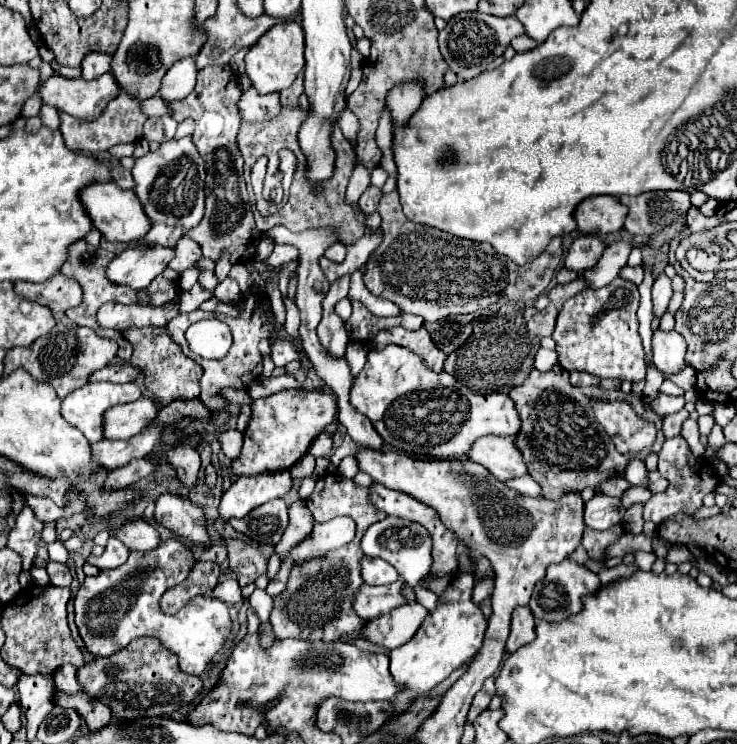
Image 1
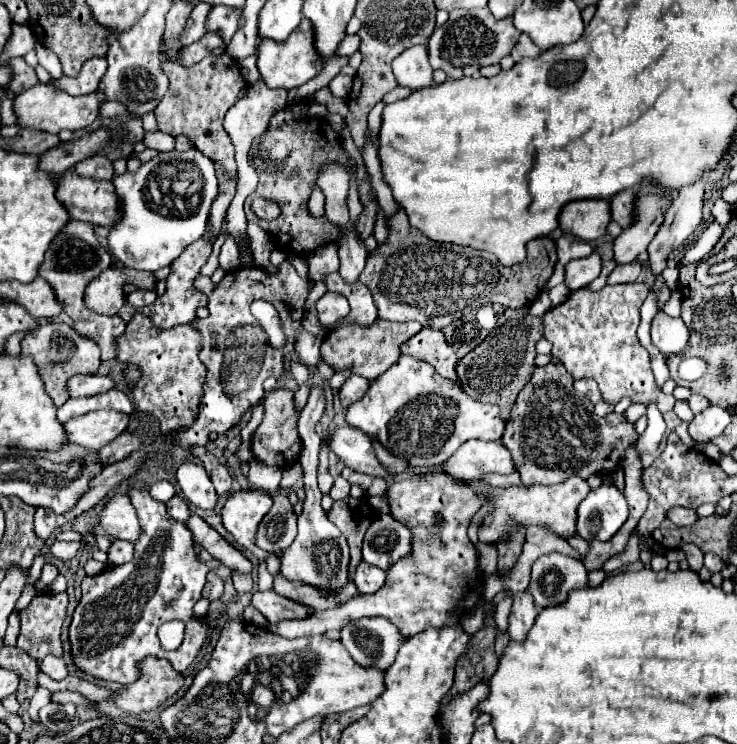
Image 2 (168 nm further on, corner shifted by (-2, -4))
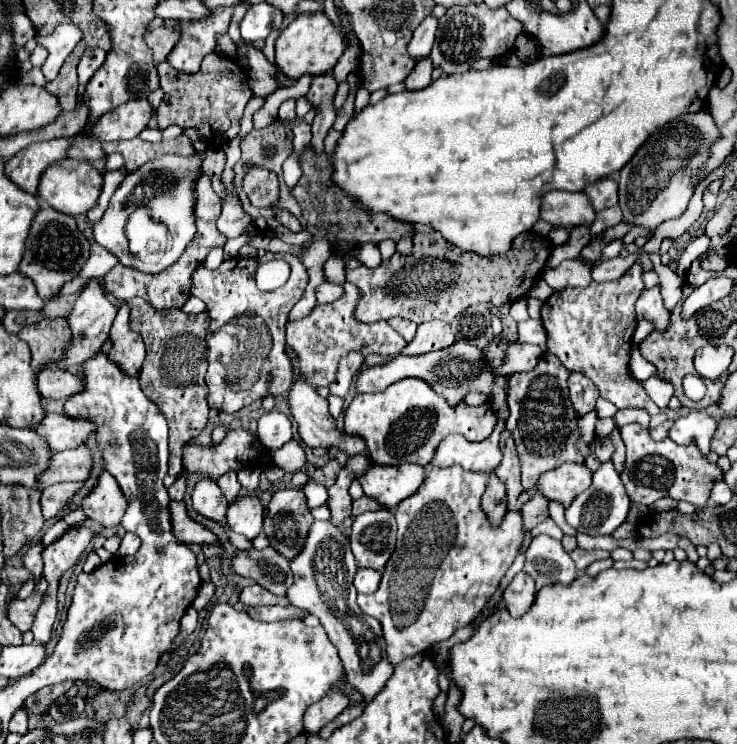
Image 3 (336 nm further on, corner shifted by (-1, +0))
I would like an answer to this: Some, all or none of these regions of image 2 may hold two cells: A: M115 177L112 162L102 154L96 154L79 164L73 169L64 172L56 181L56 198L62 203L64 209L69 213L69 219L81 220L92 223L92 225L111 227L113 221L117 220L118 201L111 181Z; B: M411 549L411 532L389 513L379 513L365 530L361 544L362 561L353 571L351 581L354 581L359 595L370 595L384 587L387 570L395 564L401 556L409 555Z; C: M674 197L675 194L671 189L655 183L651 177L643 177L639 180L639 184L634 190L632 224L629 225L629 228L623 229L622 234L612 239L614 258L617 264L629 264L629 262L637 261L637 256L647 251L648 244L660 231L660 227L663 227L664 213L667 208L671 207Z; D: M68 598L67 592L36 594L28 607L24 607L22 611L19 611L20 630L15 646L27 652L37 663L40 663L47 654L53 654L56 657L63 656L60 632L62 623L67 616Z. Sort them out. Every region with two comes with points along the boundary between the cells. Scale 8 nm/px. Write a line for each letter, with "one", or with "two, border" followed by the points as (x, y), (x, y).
A: two, border (72, 169), (80, 175), (110, 181)
B: two, border (362, 559), (374, 565), (386, 571)
C: one
D: one

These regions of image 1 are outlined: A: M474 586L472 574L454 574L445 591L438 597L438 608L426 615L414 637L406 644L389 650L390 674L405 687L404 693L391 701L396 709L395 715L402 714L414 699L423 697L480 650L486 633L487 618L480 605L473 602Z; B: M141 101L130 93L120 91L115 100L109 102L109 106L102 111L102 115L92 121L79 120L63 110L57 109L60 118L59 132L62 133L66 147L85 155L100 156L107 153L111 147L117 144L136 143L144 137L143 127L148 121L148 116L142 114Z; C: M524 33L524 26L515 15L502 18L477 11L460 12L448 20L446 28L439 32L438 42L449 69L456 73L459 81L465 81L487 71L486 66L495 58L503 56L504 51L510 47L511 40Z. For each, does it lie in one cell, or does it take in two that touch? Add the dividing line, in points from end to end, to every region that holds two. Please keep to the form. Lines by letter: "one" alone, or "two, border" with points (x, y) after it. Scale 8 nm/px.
A: one
B: one
C: one

